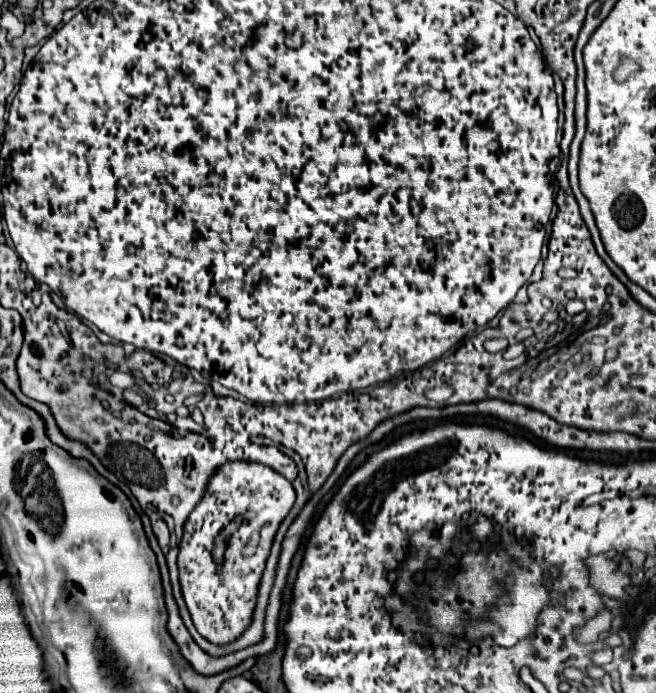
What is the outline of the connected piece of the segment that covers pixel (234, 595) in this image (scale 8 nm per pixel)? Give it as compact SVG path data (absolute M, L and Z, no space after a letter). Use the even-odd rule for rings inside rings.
M230 462L226 466L222 466L210 480L208 492L204 496L204 500L194 508L194 512L190 514L190 518L184 524L184 538L180 542L180 554L178 554L178 568L180 568L180 584L182 584L182 594L186 600L186 606L192 614L192 622L196 626L196 630L212 644L230 644L234 640L238 640L248 626L252 624L252 614L256 608L256 598L258 598L258 588L260 588L260 578L264 574L266 568L266 560L270 556L270 548L274 542L274 536L282 524L282 520L288 516L288 512L294 506L294 488L290 486L290 482L280 476L278 472L274 472L268 466L262 464L252 464L252 462ZM234 518L242 518L240 528L236 530L236 534L230 538L230 550L226 552L224 558L224 572L218 574L218 564L212 558L212 550L214 550L214 538L234 520ZM258 532L258 546L256 552L252 556L244 556L244 546L248 544L250 536Z

